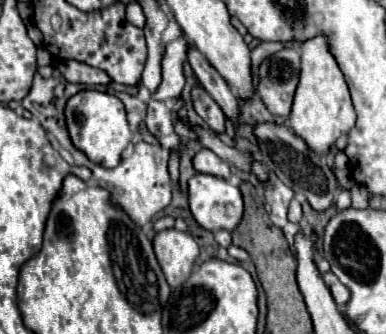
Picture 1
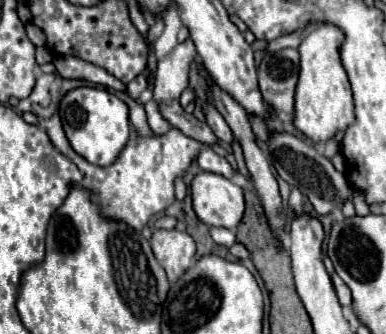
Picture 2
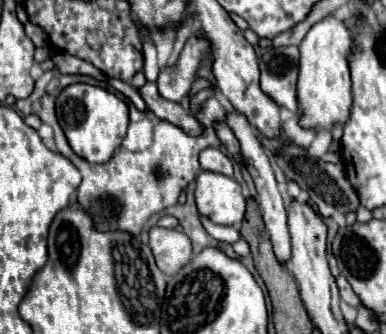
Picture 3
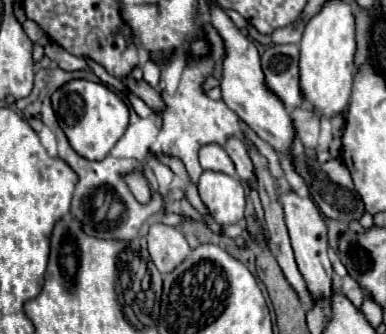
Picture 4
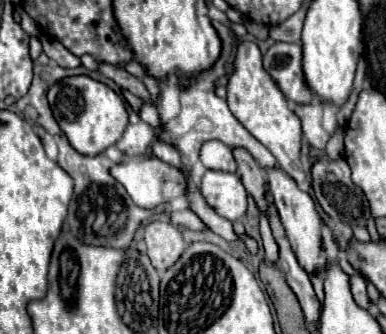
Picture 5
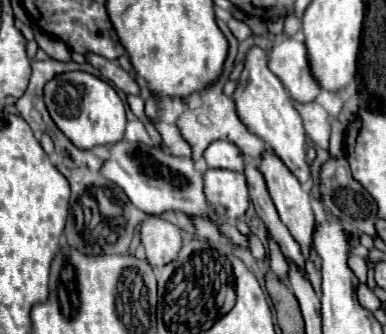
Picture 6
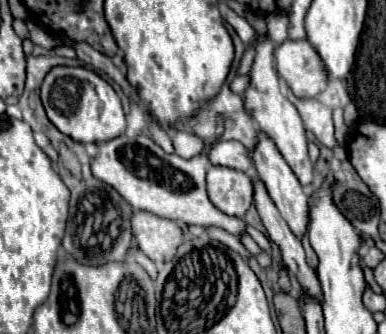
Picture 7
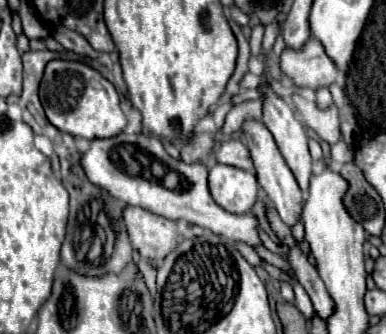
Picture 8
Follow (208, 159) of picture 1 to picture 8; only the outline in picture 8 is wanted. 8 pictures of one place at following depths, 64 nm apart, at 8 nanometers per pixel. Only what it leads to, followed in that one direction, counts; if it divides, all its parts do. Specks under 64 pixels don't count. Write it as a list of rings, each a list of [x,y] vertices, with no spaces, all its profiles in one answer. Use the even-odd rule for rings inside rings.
[[[236,138],[220,144],[220,148],[216,150],[216,160],[220,164],[228,164],[228,166],[236,166],[236,168],[254,172],[254,164],[252,164],[252,158],[250,158],[246,144]]]

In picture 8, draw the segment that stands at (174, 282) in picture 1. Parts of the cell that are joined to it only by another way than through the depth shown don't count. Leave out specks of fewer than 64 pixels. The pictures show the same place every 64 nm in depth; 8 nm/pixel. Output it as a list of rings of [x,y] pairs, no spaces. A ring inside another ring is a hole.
[[[126,206],[122,220],[132,248],[150,260],[162,260],[176,248],[176,222],[138,206]]]

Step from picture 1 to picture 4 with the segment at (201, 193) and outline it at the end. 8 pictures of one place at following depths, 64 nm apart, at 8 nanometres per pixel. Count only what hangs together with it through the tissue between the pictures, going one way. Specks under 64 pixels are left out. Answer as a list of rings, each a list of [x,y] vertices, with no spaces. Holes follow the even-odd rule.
[[[206,170],[198,182],[200,198],[220,224],[236,224],[244,218],[246,192],[238,178]]]

